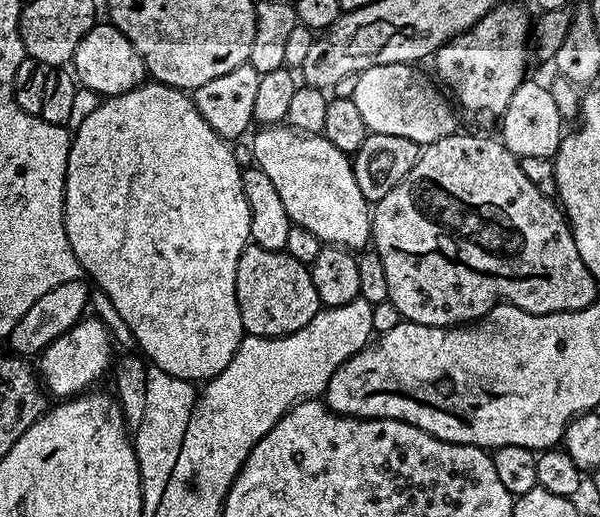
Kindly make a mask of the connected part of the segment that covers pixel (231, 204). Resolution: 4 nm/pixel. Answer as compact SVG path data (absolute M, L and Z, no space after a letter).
M147 83L124 95L107 97L97 103L99 105L82 122L77 122L78 130L73 130L68 151L64 199L64 227L68 243L72 243L72 251L83 274L106 292L111 307L130 328L135 343L142 348L141 356L151 366L193 383L211 381L216 375L220 375L220 371L224 371L224 367L228 367L228 363L232 363L244 336L240 307L236 299L236 267L250 241L250 208L242 186L243 166L238 165L237 155L230 150L233 149L231 142L216 135L216 131L208 127L204 115L200 115L200 111L194 106L194 98L189 92L174 89L171 85Z

